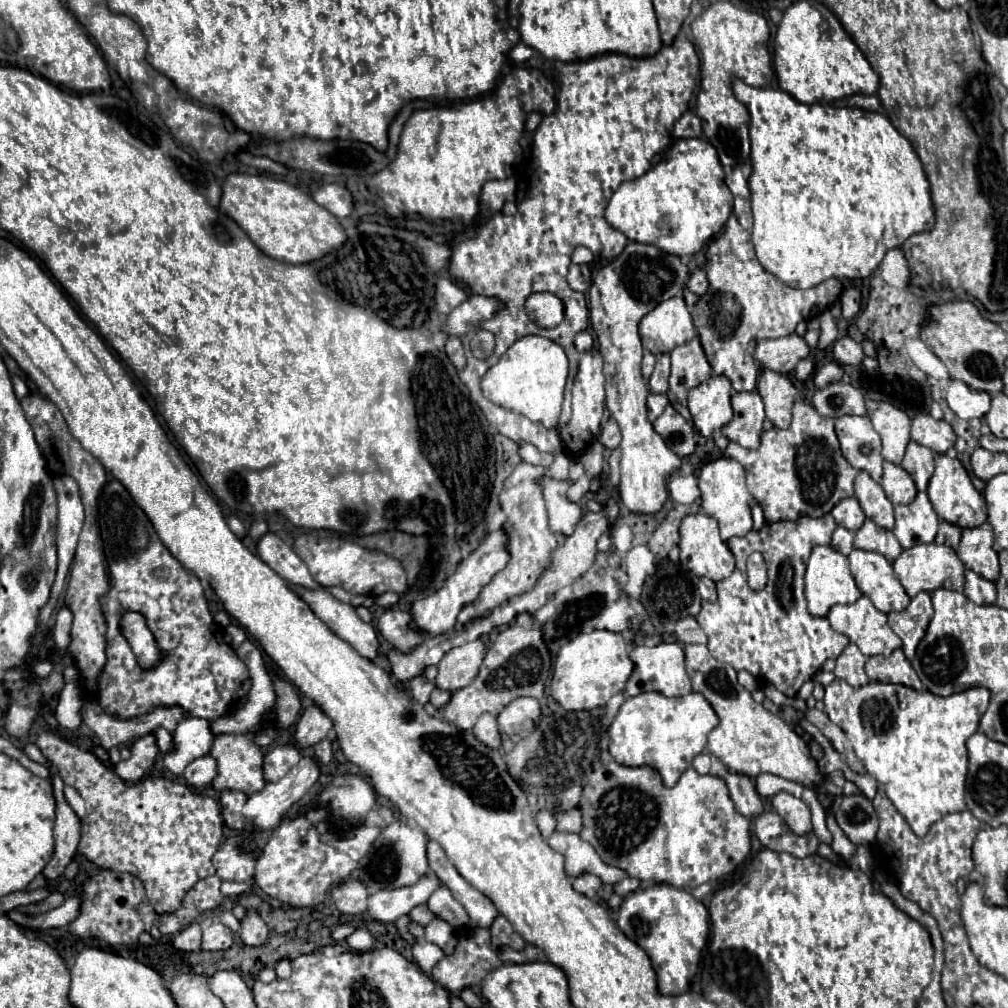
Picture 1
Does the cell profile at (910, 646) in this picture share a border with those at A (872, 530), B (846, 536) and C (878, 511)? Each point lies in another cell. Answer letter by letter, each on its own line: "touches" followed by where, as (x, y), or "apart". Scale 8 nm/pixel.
A: apart
B: apart
C: apart

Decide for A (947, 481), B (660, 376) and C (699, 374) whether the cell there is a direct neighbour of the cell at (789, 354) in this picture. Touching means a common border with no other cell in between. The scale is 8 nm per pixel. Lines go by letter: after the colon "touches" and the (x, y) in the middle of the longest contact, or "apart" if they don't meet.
A: apart
B: apart
C: apart

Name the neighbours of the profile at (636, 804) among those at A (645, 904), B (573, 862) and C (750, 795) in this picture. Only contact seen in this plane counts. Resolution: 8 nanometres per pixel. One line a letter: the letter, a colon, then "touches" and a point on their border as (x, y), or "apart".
A: touches (667, 883)
B: touches (601, 855)
C: touches (733, 801)

